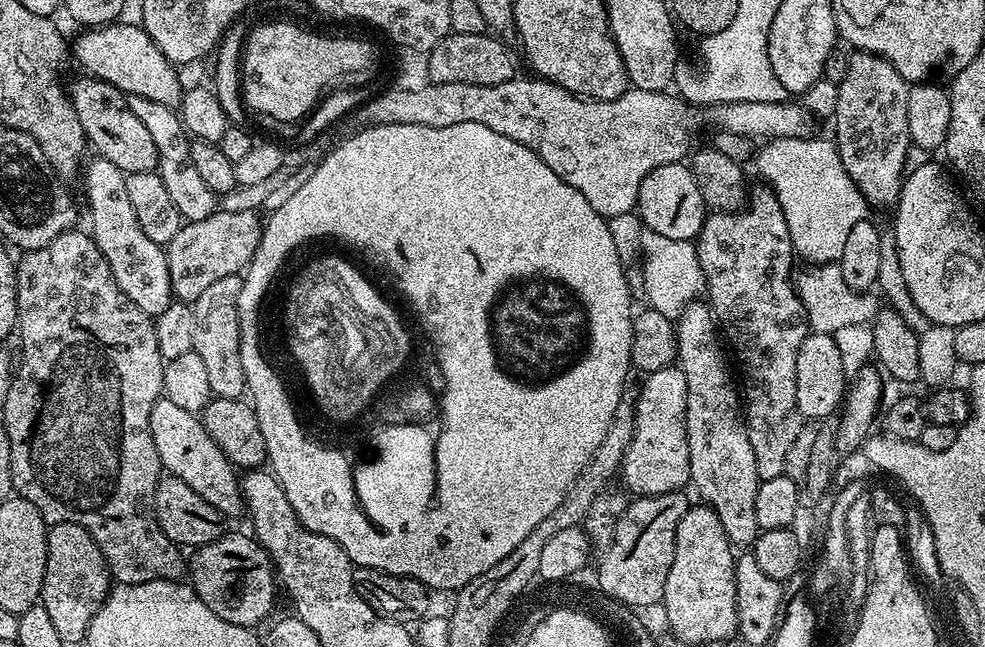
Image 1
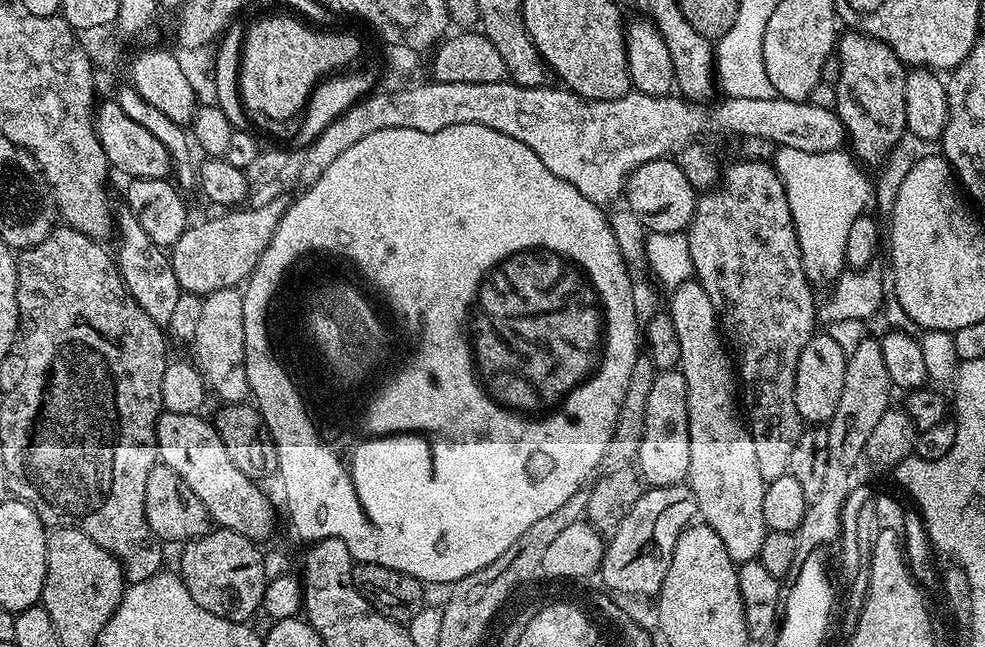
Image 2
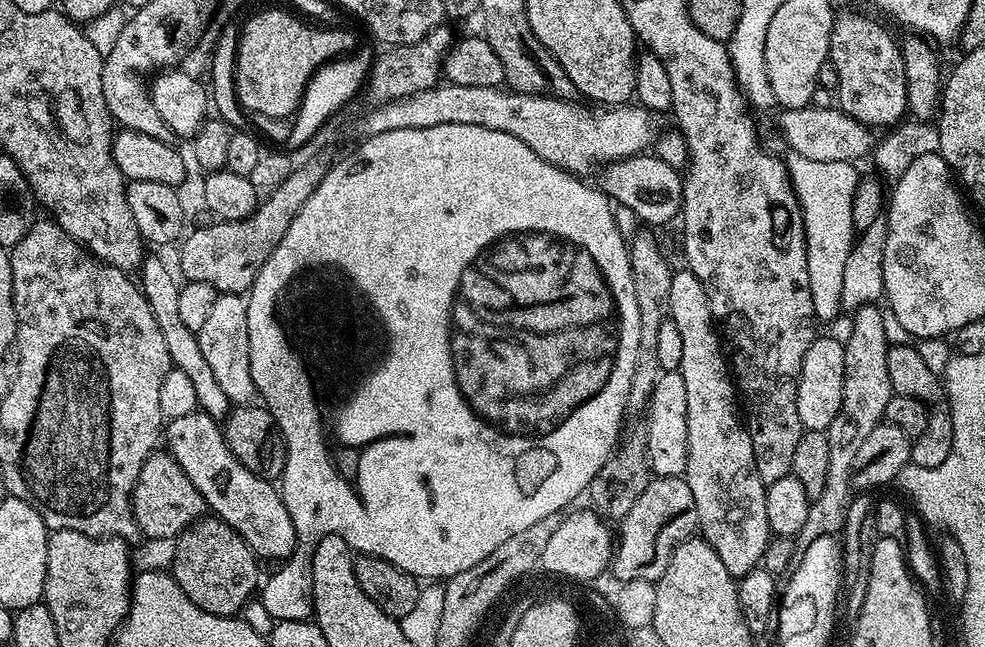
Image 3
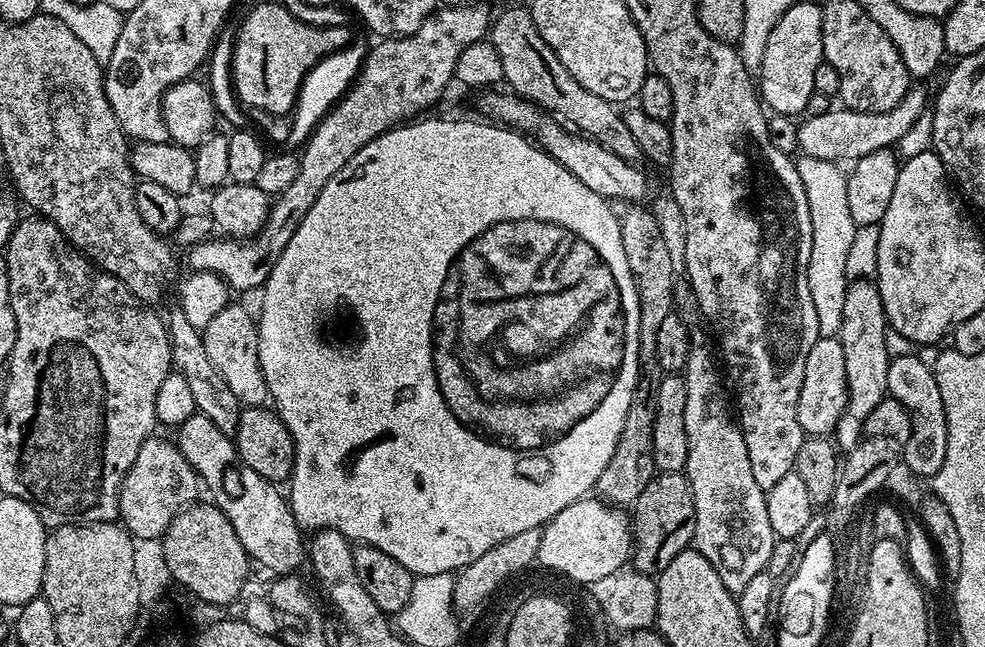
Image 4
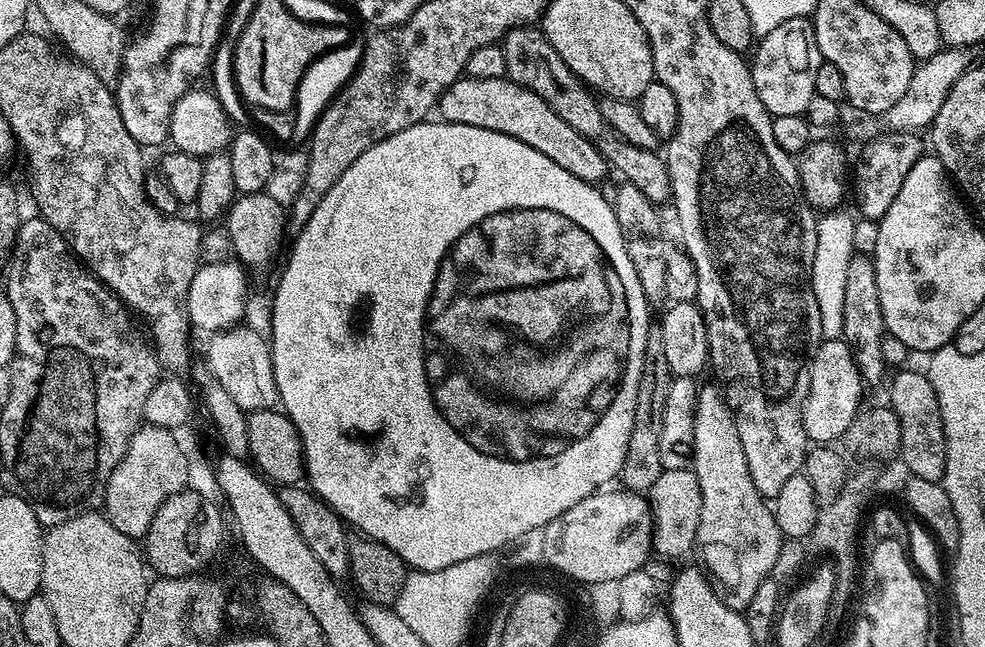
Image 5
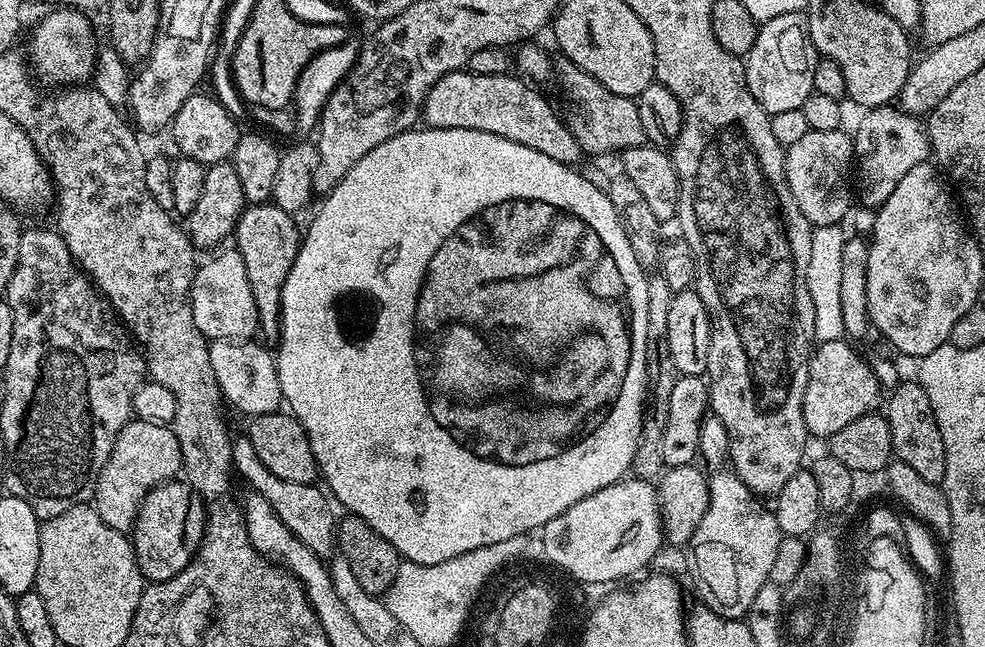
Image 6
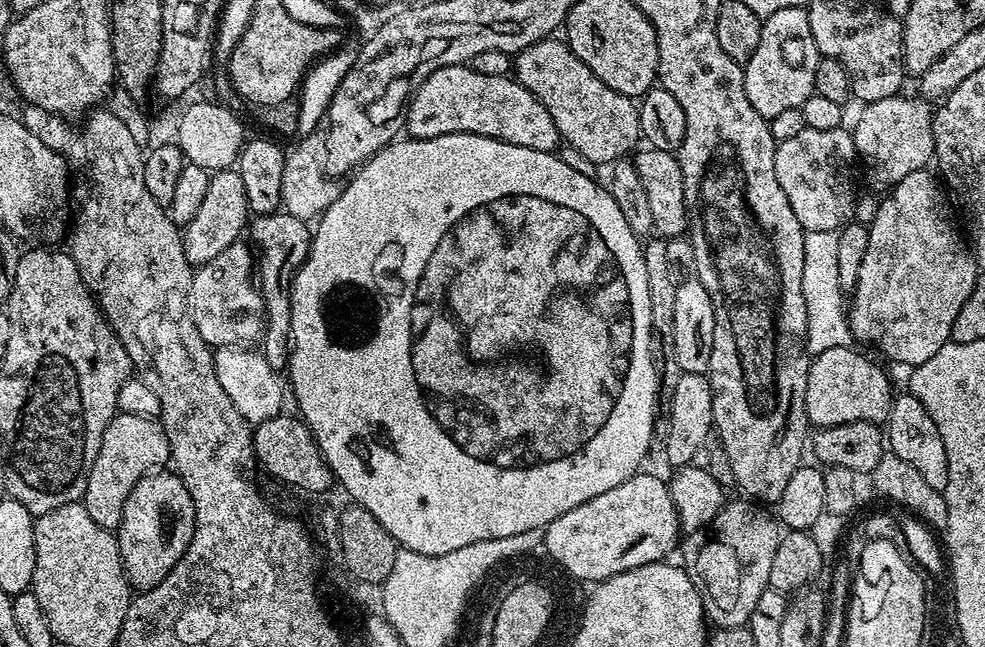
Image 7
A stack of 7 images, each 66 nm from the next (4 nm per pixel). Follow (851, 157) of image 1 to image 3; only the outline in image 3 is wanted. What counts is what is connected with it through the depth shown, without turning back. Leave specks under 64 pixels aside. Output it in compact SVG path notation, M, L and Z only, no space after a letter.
M860 12L835 13L828 47L828 60L838 70L838 107L850 118L862 122L873 130L888 130L905 119L908 112L908 95L906 94L906 70L897 37L892 37L879 19L871 20Z

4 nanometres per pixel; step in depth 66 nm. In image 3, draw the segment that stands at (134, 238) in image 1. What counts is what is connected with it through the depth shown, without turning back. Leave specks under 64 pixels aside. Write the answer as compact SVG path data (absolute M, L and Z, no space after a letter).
M152 254L145 255L138 269L140 291L143 292L146 302L150 302L150 310L154 310L154 318L158 321L158 330L162 330L162 338L166 341L166 350L170 350L173 365L178 370L182 370L182 374L189 376L194 390L198 393L199 411L220 422L228 415L230 402L226 398L222 386L214 378L214 373L206 363L206 357L202 355L202 346L198 346L196 333L182 323L178 307L181 281L177 279L174 272L173 276L171 270L158 257L152 256Z

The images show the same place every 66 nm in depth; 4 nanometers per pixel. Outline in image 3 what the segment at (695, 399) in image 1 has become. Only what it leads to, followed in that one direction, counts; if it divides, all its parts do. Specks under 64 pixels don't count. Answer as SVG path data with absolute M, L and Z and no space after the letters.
M687 270L673 271L672 281L670 282L670 310L668 314L674 322L674 326L678 326L678 334L682 334L682 362L678 370L682 374L682 382L686 382L686 422L688 423L688 465L684 471L684 476L688 481L690 490L694 490L694 506L698 510L698 518L696 519L698 532L707 544L714 546L714 554L718 554L718 558L722 558L722 566L726 566L726 570L730 570L730 574L734 578L739 578L745 576L748 572L752 572L763 561L764 551L770 539L768 519L766 518L766 486L762 482L762 478L758 478L754 446L750 442L750 434L745 421L742 419L742 408L738 403L738 389L730 371L729 357L722 347L721 333L718 331L716 321L712 318L710 302L706 298L706 290L702 290L702 282L698 282L698 278L692 272Z

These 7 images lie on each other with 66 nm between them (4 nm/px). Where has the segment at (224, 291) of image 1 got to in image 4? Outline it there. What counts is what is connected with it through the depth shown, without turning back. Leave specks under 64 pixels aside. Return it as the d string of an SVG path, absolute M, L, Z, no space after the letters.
M230 302L208 325L202 329L206 354L210 354L210 362L214 362L214 370L222 374L226 386L234 390L234 394L244 406L264 406L269 403L268 387L262 374L262 366L258 362L257 321L236 302Z

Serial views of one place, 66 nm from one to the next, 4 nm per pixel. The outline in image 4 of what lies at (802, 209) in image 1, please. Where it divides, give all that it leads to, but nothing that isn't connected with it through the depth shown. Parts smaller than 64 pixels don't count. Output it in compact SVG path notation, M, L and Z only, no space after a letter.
M801 155L796 160L796 169L802 178L806 198L810 206L810 226L812 227L812 249L808 281L810 294L818 302L820 310L820 330L825 336L836 336L843 318L843 303L850 279L846 272L846 257L853 245L858 225L850 218L850 202L846 202L848 178L843 168L834 160L812 160Z

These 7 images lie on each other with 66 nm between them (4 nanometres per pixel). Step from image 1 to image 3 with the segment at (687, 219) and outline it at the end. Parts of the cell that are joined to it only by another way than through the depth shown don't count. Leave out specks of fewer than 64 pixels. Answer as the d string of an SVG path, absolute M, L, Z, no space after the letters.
M655 154L630 156L627 160L613 160L611 164L603 165L601 172L604 173L601 174L598 184L604 195L608 197L609 201L629 208L638 219L648 223L645 225L668 224L675 216L677 219L681 215L684 206L684 182L681 173L674 166L666 166L666 162L662 162L662 158L658 158Z

